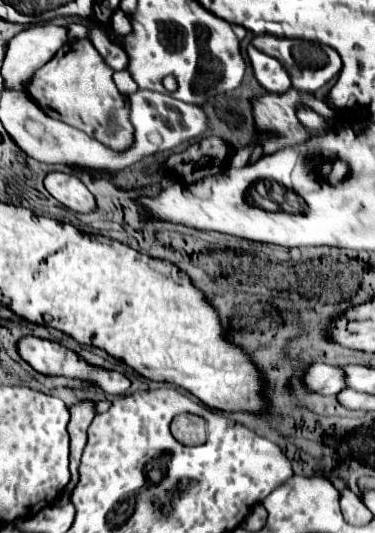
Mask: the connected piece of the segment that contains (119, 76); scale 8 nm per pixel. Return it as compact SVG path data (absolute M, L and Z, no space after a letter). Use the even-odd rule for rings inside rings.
M116 71L114 73L114 83L116 83L116 87L124 95L130 95L130 93L136 93L138 91L138 85L136 85L136 81L132 81L132 77L130 77L128 71Z

